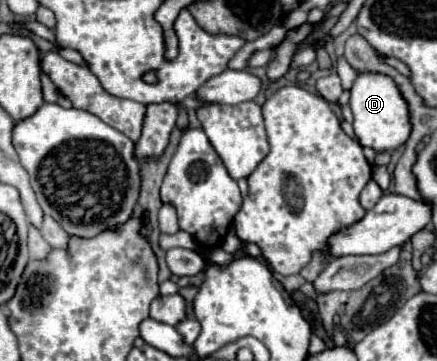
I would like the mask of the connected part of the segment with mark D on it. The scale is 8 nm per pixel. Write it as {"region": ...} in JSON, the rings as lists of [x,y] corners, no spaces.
{"region":[[[359,73],[351,87],[351,101],[349,107],[353,111],[353,129],[359,137],[361,145],[373,147],[375,151],[393,151],[411,135],[411,121],[409,121],[409,107],[403,99],[397,83],[383,73]]]}

